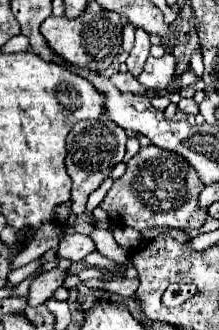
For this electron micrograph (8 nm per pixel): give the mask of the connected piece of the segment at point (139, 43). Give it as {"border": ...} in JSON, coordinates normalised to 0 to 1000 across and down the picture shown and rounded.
{"border":[[[616,85],[616,139],[580,176],[580,206],[607,230],[635,230],[653,218],[662,182],[680,170],[680,145],[689,145],[680,103],[653,85]]]}

